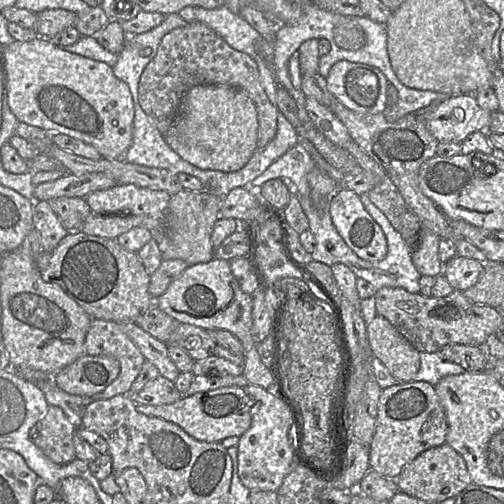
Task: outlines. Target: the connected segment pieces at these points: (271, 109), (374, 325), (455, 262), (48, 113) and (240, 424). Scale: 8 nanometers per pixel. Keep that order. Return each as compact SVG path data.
M189 22L161 39L155 57L145 67L138 84L138 102L164 135L177 114L184 95L196 85L224 84L243 89L253 101L258 115L257 149L264 148L276 135L279 109L270 102L260 82L257 63L246 53L233 49L216 31L202 22Z
M377 315L367 325L367 335L375 358L379 359L399 383L413 381L420 368L420 352L384 317Z
M456 255L447 262L445 276L454 290L465 291L478 282L484 270L484 262Z
M40 36L25 42L15 40L1 47L1 55L4 93L11 111L20 122L81 140L95 147L102 158L107 160L117 160L124 156L132 144L135 109L128 84L114 75L113 67L67 52Z
M223 387L190 396L183 396L173 404L143 405L136 404L138 412L154 418L172 422L187 434L201 442L220 443L228 437L243 435L251 426L251 408L253 400L244 388Z

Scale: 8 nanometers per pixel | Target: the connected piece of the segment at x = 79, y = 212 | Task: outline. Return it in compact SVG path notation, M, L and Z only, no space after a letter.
M58 197L48 202L67 232L81 232L82 225L92 213L85 198Z

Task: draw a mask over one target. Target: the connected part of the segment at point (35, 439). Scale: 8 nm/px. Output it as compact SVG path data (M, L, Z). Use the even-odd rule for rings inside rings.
M49 405L44 416L30 429L30 440L57 464L76 459L75 432L77 428L58 406Z

